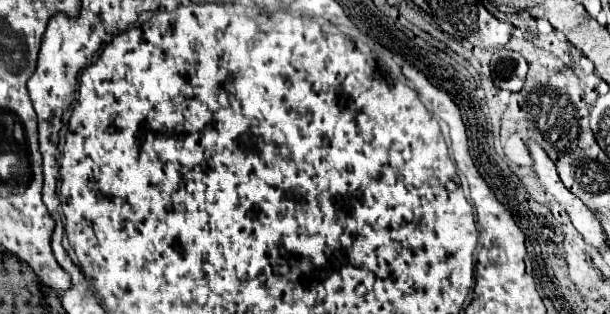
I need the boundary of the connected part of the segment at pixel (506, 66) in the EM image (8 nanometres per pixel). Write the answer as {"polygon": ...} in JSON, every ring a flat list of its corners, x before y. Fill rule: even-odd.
{"polygon":[[500,48,494,52,494,56,490,60,490,72,492,72,494,84,500,90,520,92,524,86,528,64,518,52,510,52,506,48]]}

